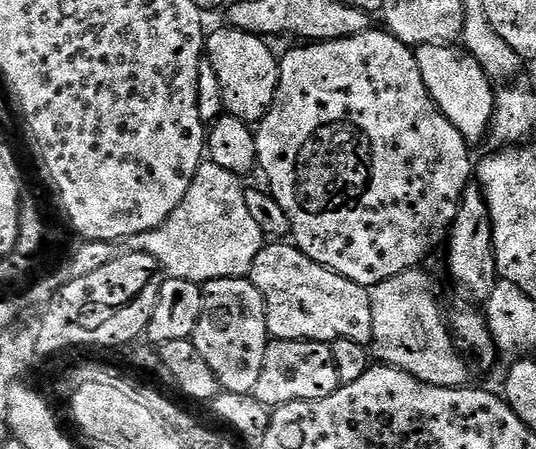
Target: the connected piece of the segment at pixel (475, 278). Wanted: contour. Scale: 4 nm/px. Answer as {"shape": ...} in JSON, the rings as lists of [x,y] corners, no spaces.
{"shape":[[[470,186],[462,194],[460,209],[454,218],[448,244],[448,272],[452,275],[452,288],[468,306],[483,306],[488,303],[490,293],[497,282],[496,254],[494,252],[494,226],[490,218],[488,203],[479,187]]]}

